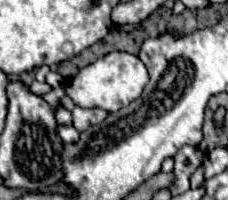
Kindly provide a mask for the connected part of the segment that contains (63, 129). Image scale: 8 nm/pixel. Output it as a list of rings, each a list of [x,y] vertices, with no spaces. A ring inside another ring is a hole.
[[[58,126],[58,136],[66,142],[66,144],[74,144],[80,138],[80,132],[74,126]]]

